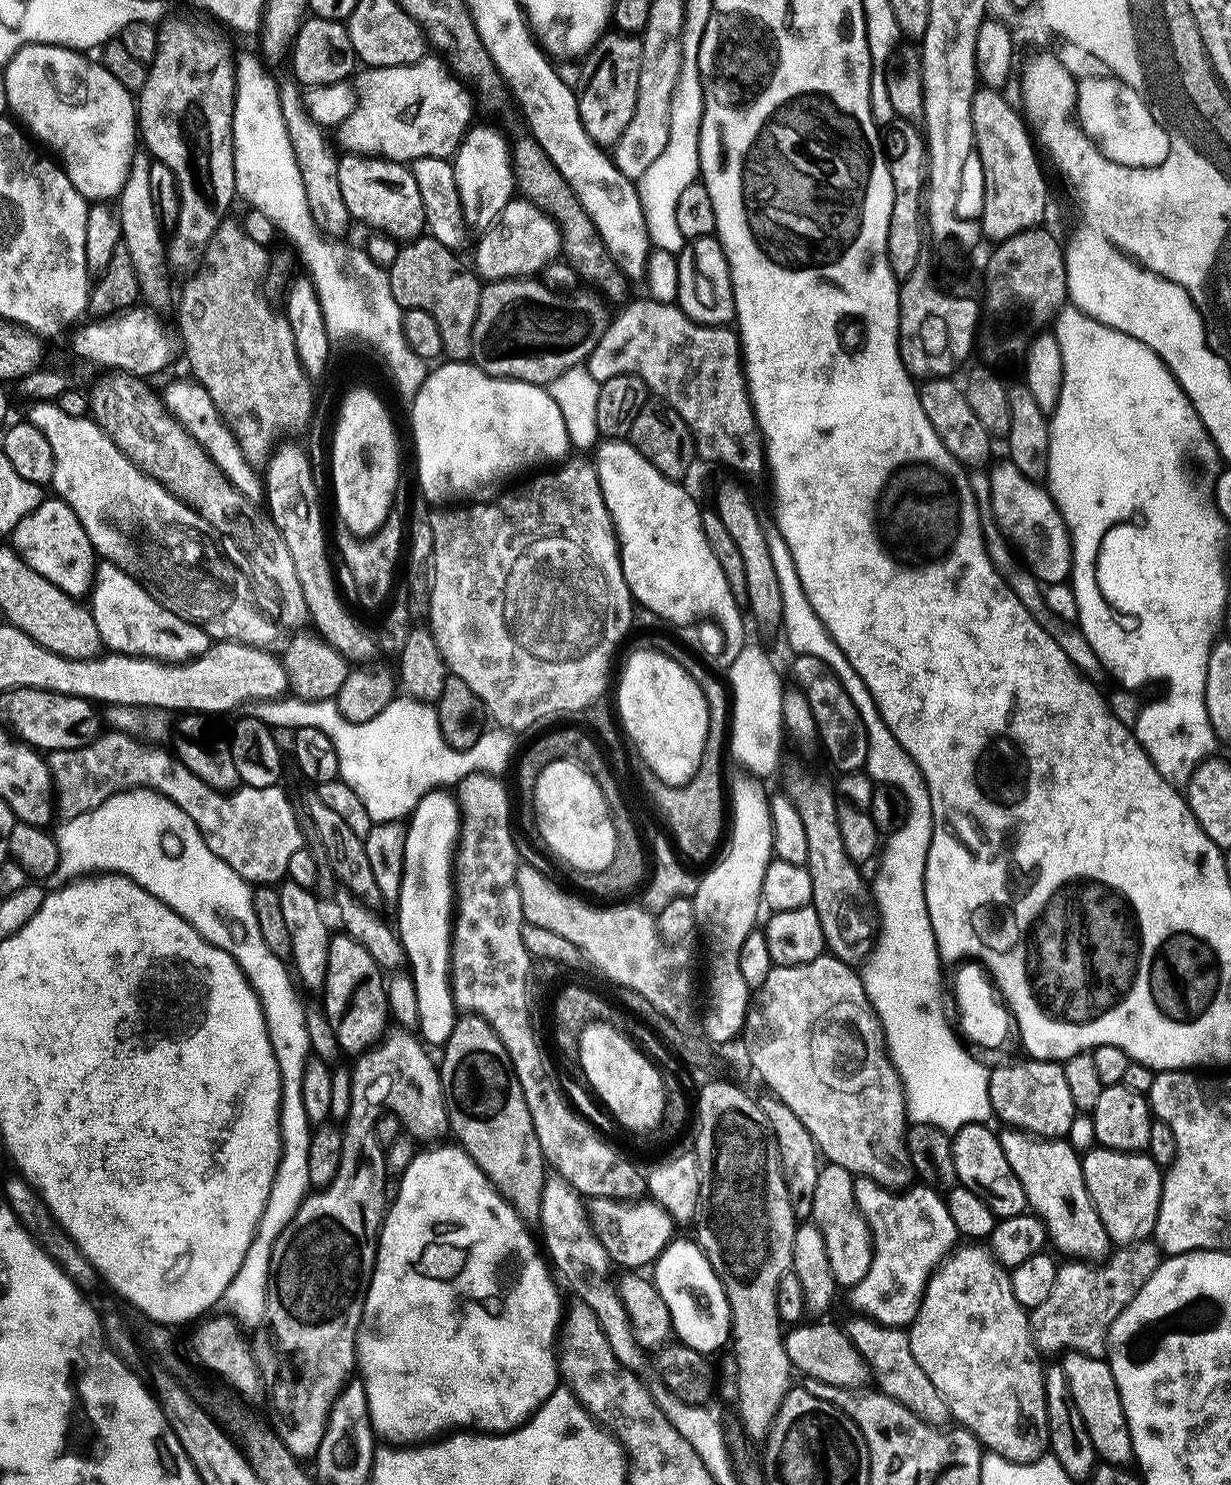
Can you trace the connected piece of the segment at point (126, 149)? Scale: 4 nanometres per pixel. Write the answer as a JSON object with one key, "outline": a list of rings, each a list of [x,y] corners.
{"outline":[[[28,44],[12,55],[5,67],[8,69],[3,69],[2,74],[6,78],[6,98],[11,115],[37,141],[40,139],[46,147],[57,152],[55,155],[62,161],[64,173],[85,200],[104,202],[119,197],[128,177],[128,166],[134,151],[132,142],[138,132],[138,108],[133,93],[124,89],[103,63],[96,61],[95,64],[84,56],[87,55],[83,51],[62,48],[59,44]]]}

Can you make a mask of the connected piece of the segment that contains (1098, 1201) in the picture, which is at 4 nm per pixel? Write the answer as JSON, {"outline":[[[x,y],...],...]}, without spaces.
{"outline":[[[1093,1146],[1083,1153],[1086,1190],[1106,1226],[1106,1234],[1113,1245],[1123,1246],[1147,1240],[1155,1233],[1162,1169],[1144,1152],[1119,1152],[1113,1148]]]}

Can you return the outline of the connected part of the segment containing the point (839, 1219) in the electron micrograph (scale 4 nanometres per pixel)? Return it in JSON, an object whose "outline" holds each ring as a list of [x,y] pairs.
{"outline":[[[825,1163],[818,1174],[818,1183],[814,1189],[811,1219],[822,1230],[822,1238],[826,1242],[826,1255],[830,1258],[830,1270],[834,1274],[837,1285],[841,1289],[851,1290],[855,1284],[862,1282],[870,1270],[872,1261],[872,1232],[868,1229],[866,1218],[860,1213],[858,1202],[854,1198],[854,1177],[850,1170],[837,1164]]]}

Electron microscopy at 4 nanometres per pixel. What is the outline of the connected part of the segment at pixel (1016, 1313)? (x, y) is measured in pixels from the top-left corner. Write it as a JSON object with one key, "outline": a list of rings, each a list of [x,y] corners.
{"outline":[[[957,1247],[950,1251],[929,1276],[920,1309],[908,1332],[910,1350],[918,1366],[926,1370],[926,1378],[942,1394],[951,1419],[959,1427],[975,1434],[989,1453],[1018,1464],[1030,1463],[1045,1455],[1049,1443],[1044,1374],[1042,1364],[1036,1361],[1038,1349],[1028,1325],[1029,1313],[1014,1298],[1009,1269],[1001,1266],[987,1247],[972,1247],[976,1248]]]}

